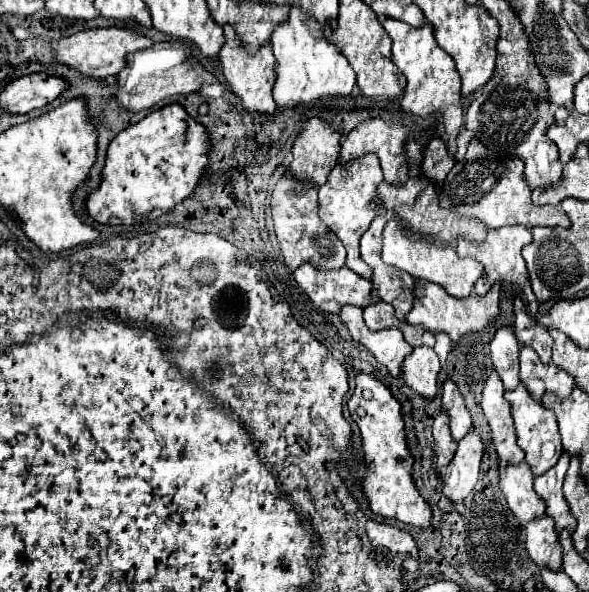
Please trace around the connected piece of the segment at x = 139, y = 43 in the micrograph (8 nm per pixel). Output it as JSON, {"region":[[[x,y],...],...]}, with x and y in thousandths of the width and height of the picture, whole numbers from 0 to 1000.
{"region":[[[180,46],[180,49],[153,49],[153,52],[136,52],[129,59],[109,63],[95,73],[95,100],[102,106],[112,106],[115,113],[136,120],[139,127],[149,130],[187,130],[204,123],[214,113],[214,93],[238,86],[238,83],[251,83],[258,76],[258,66],[214,49],[214,46]]]}

